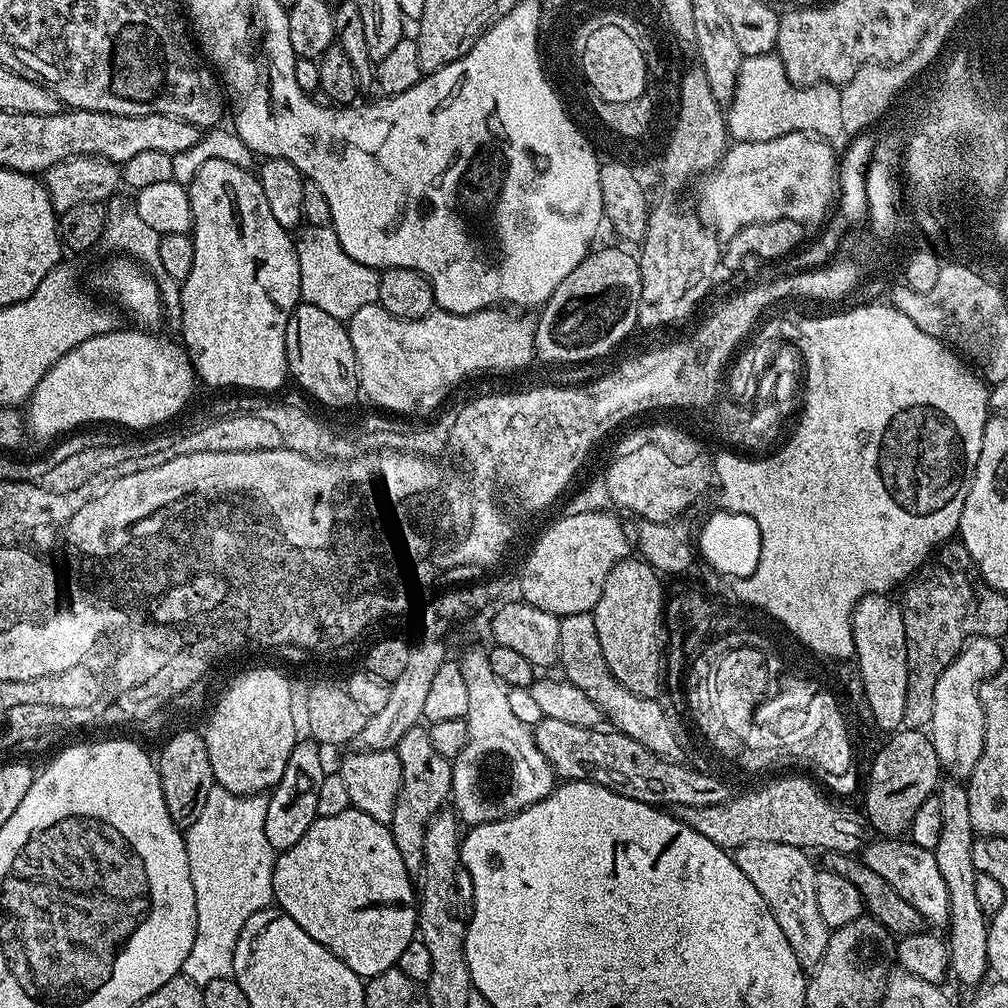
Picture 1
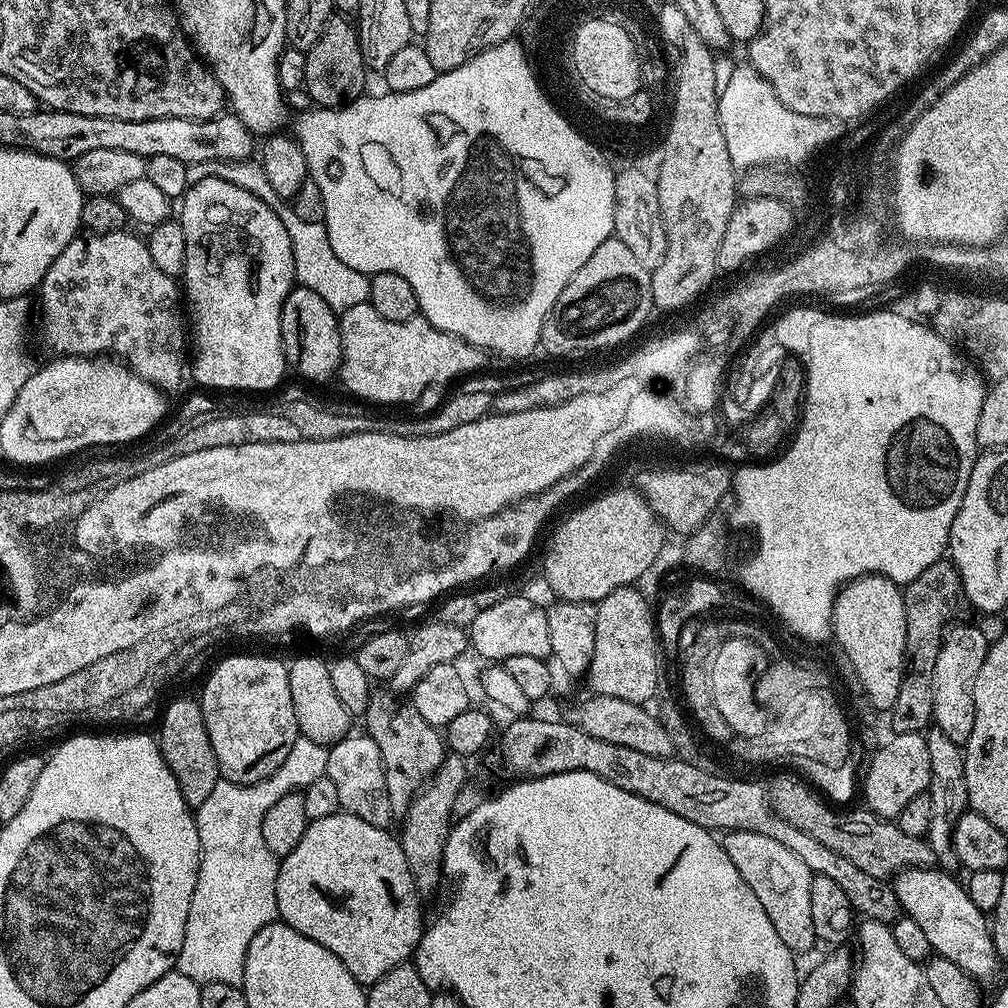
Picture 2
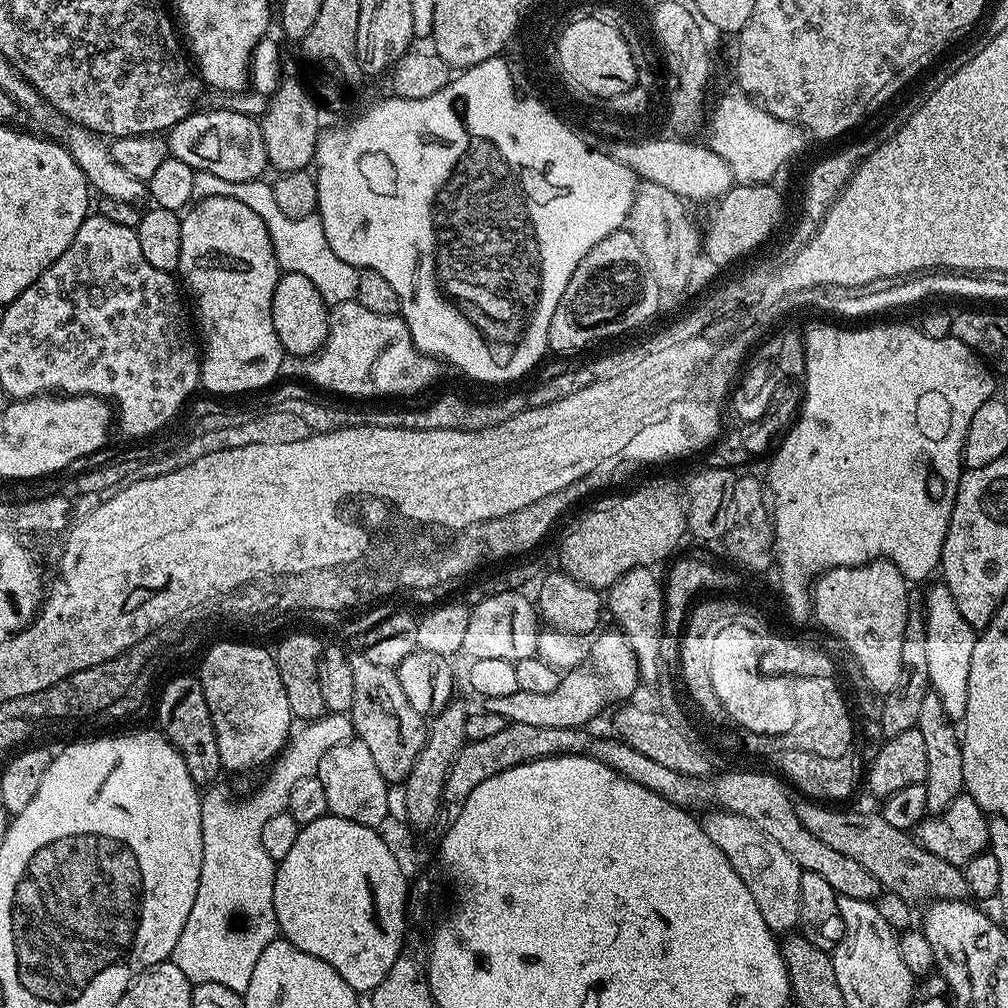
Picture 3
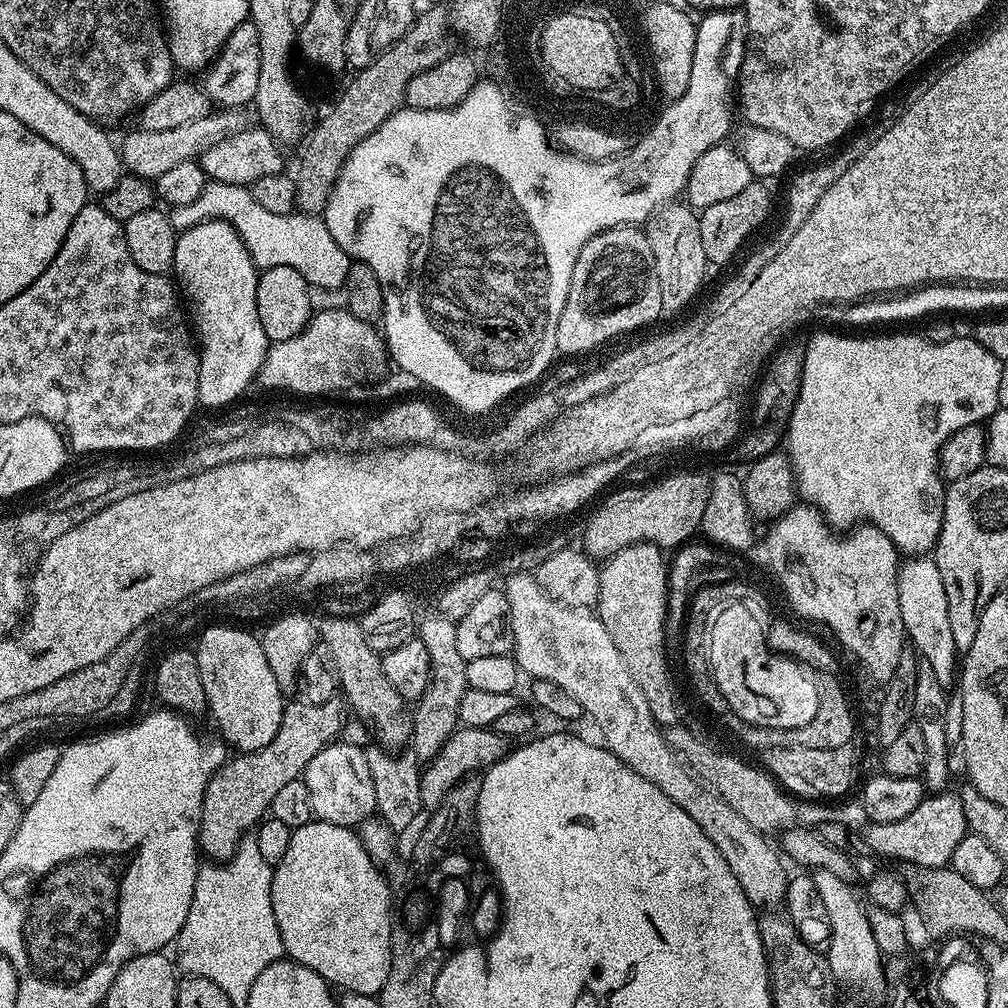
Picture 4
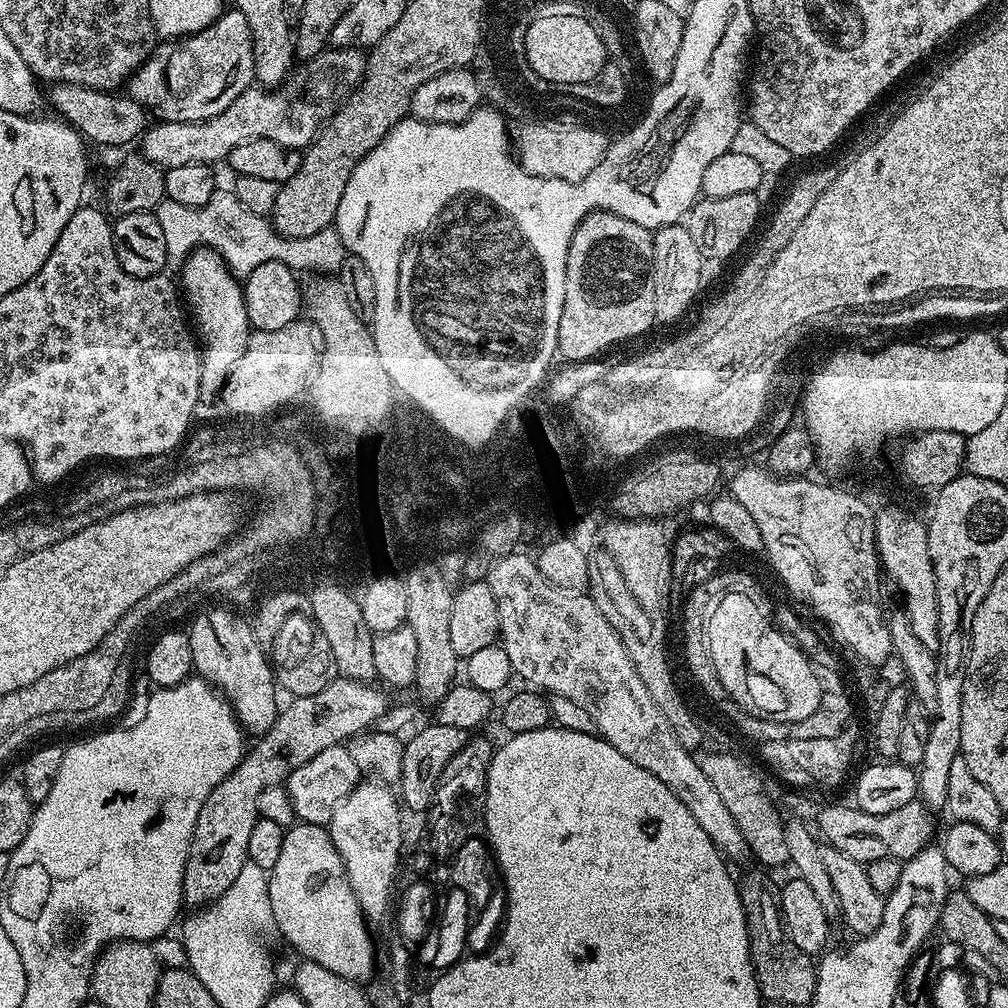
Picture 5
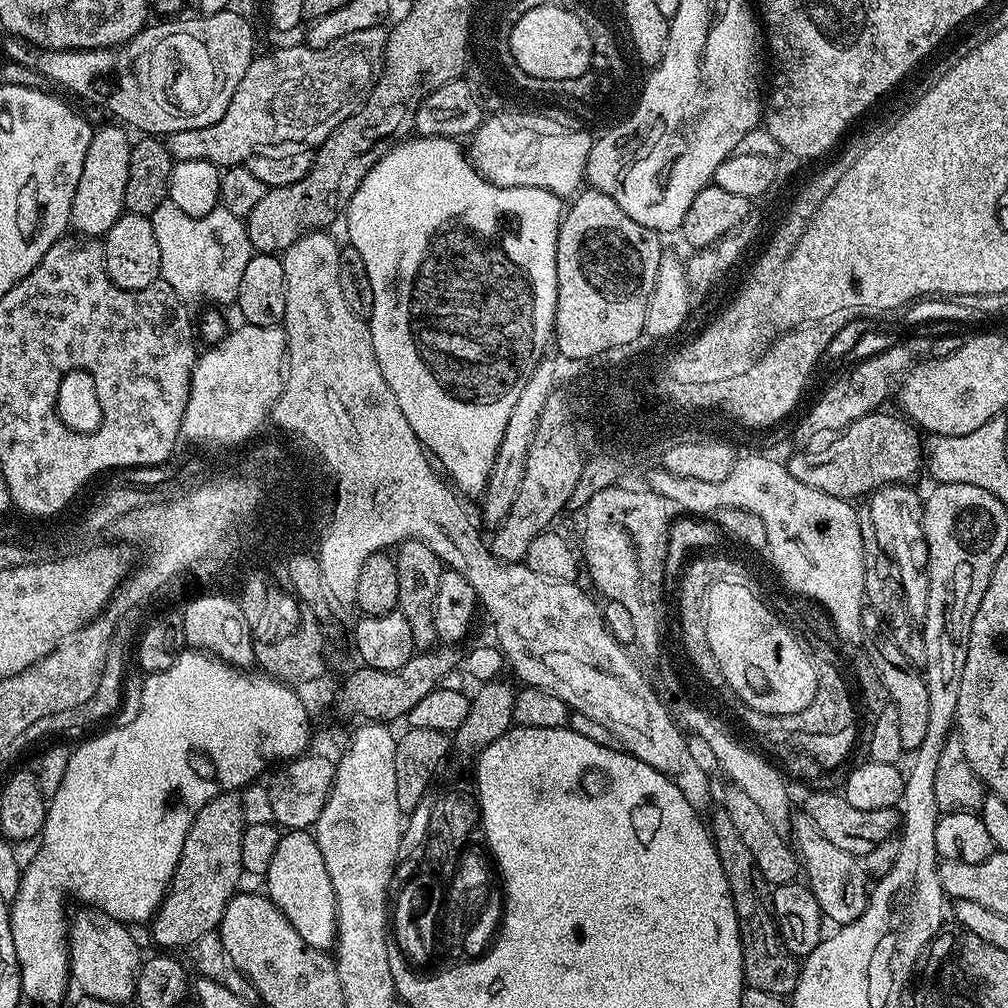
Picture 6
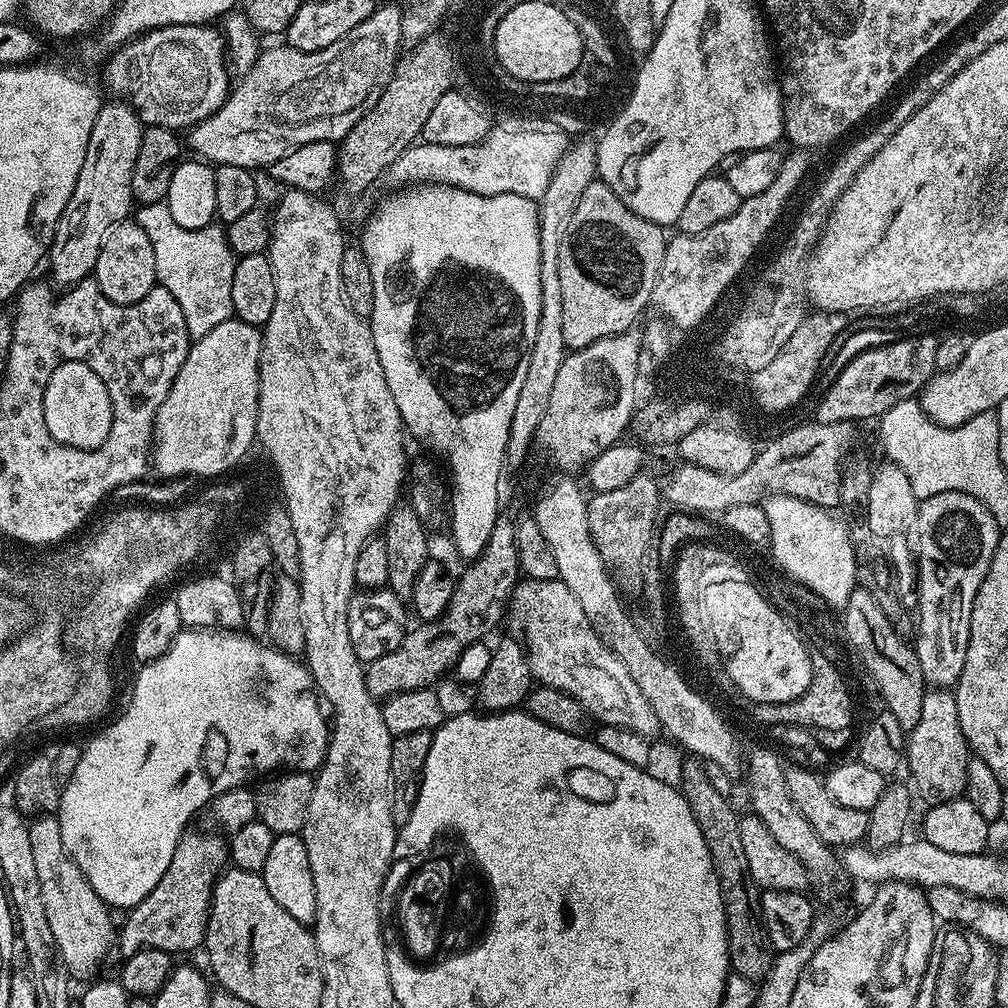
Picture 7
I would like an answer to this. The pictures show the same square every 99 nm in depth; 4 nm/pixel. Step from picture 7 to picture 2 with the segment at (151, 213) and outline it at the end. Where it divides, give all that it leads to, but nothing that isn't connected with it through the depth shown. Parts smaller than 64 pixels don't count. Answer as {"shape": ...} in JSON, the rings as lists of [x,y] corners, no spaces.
{"shape":[[[249,158],[231,162],[207,160],[197,164],[189,164],[186,170],[186,182],[188,185],[202,182],[202,178],[210,178],[213,174],[218,178],[226,178],[226,182],[234,182],[234,186],[242,186],[242,190],[250,190],[250,194],[254,194],[262,202],[266,202],[266,206],[270,206],[276,211],[282,226],[286,226],[286,230],[290,234],[296,280],[299,287],[314,290],[314,294],[318,294],[318,298],[323,298],[337,314],[350,310],[350,306],[368,303],[369,277],[365,273],[346,266],[346,262],[342,262],[342,258],[338,258],[338,254],[334,254],[334,246],[330,246],[330,234],[324,229],[323,223],[302,222],[302,218],[298,218],[298,214],[294,214],[291,203],[278,194],[274,194],[270,181],[267,180],[264,173],[264,167],[259,162]]]}

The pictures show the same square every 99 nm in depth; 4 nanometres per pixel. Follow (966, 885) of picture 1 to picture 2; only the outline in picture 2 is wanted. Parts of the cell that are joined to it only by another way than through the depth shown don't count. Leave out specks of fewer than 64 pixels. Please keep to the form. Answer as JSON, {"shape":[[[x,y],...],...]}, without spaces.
{"shape":[[[938,727],[927,729],[926,751],[930,753],[930,830],[926,837],[928,845],[934,850],[939,867],[952,870],[957,867],[954,850],[954,826],[962,814],[969,811],[966,794],[966,766],[964,765],[964,749],[954,743]]]}

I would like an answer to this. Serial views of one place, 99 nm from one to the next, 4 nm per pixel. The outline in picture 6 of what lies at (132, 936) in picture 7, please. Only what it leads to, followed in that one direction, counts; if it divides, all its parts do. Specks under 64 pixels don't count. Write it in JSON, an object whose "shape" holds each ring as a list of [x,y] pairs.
{"shape":[[[221,792],[198,810],[190,834],[186,834],[176,872],[168,884],[168,893],[150,921],[152,940],[164,947],[161,949],[176,950],[172,948],[184,948],[187,944],[195,946],[203,936],[219,929],[226,906],[241,887],[240,876],[245,875],[242,866],[245,827],[240,797],[236,792]]]}

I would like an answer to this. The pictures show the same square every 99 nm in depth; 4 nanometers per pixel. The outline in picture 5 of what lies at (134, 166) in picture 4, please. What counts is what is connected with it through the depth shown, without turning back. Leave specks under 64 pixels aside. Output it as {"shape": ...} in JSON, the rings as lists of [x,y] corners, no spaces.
{"shape":[[[329,47],[312,59],[303,61],[279,88],[271,90],[263,86],[247,88],[245,92],[238,94],[238,98],[234,98],[234,102],[230,102],[230,106],[226,106],[226,110],[222,110],[222,114],[218,114],[214,118],[198,122],[170,122],[166,120],[156,122],[156,125],[153,123],[142,136],[143,154],[146,158],[150,158],[150,162],[167,170],[174,166],[215,165],[216,160],[227,161],[228,155],[235,148],[242,146],[242,142],[250,142],[251,140],[269,140],[270,142],[278,142],[287,148],[303,150],[311,144],[316,133],[327,124],[337,108],[360,85],[360,79],[364,77],[367,65],[368,57],[361,49]]]}

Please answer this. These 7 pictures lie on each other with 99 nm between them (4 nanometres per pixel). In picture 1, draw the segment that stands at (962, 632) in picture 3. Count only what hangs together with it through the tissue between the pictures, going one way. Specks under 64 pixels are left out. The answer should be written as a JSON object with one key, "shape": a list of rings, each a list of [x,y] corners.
{"shape":[[[975,636],[964,645],[954,662],[942,670],[942,678],[938,678],[938,686],[934,686],[934,718],[930,735],[940,767],[951,779],[967,781],[974,766],[978,766],[978,758],[982,758],[986,718],[980,701],[980,686],[999,668],[1005,667],[1002,645],[1000,640]]]}

